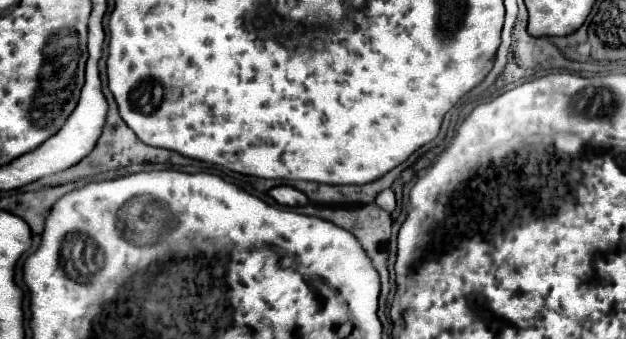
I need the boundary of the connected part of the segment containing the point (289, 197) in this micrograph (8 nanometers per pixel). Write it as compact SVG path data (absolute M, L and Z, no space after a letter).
M277 186L277 188L269 190L269 194L283 206L305 206L309 202L307 196L293 186Z

